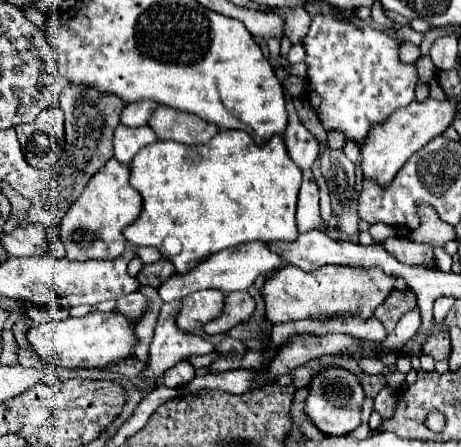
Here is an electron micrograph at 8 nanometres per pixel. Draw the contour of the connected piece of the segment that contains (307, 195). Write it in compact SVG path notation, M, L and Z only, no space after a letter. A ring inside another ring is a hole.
M311 170L303 172L303 184L299 190L299 204L297 204L297 228L299 232L323 228L323 220L319 214L319 186Z

